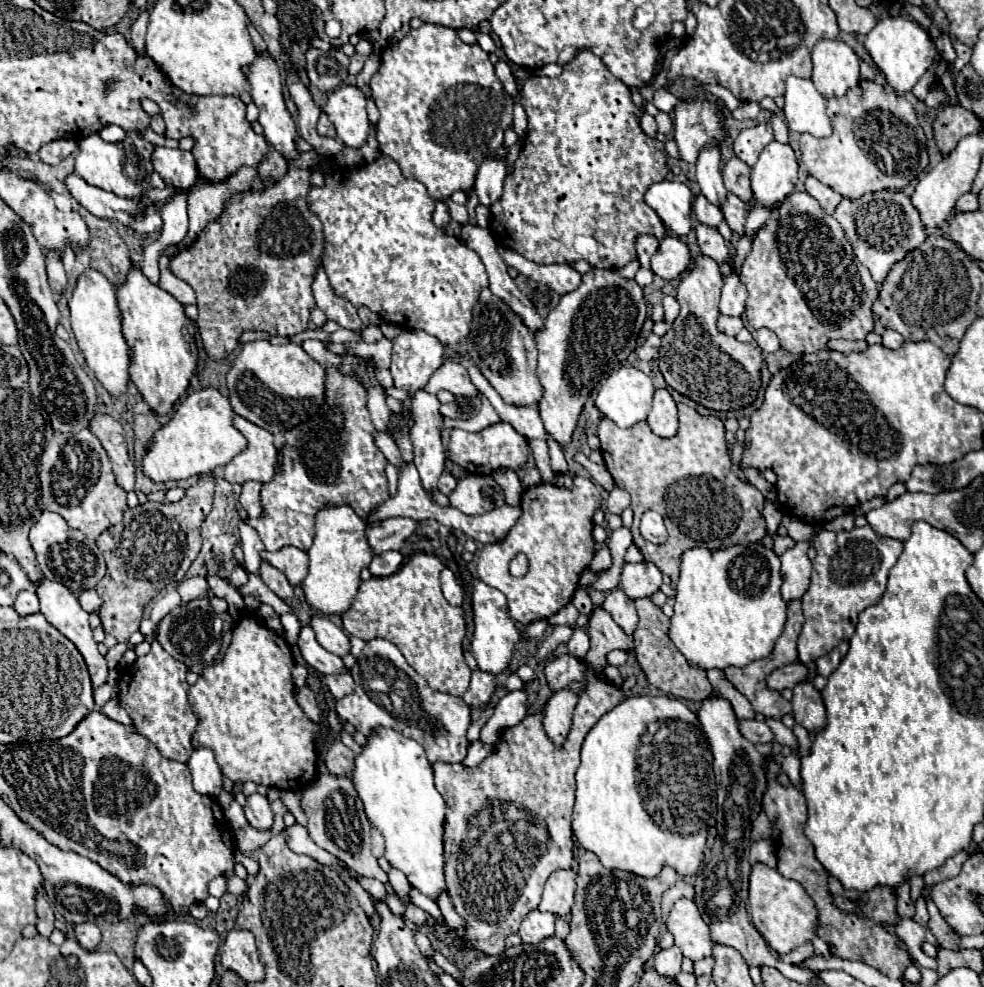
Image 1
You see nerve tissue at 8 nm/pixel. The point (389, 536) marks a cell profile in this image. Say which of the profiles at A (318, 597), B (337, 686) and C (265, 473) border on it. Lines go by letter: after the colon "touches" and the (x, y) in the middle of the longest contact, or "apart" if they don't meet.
A: touches (368, 541)
B: apart
C: apart

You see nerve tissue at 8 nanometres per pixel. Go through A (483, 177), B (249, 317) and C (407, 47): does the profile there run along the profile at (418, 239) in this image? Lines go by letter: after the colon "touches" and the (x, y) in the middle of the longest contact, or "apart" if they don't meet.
A: apart
B: touches (321, 223)
C: touches (409, 177)

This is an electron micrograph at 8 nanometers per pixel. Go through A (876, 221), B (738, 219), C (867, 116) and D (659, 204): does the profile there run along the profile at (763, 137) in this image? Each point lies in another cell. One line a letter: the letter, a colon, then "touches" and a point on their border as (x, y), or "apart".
A: apart
B: apart
C: apart
D: apart

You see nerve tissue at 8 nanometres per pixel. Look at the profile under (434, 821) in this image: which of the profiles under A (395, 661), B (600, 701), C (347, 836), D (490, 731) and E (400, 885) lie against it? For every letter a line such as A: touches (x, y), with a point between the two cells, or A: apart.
A: touches (406, 736)
B: touches (443, 826)
C: touches (360, 801)
D: apart
E: touches (404, 874)

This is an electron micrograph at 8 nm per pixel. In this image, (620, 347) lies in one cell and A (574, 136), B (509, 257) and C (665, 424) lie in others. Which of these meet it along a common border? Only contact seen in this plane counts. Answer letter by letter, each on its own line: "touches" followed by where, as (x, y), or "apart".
A: touches (605, 269)
B: touches (575, 288)
C: apart

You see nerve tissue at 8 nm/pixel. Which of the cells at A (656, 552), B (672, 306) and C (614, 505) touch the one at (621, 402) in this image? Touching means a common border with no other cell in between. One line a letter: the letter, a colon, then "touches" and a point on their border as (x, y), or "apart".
A: touches (622, 427)
B: apart
C: apart

